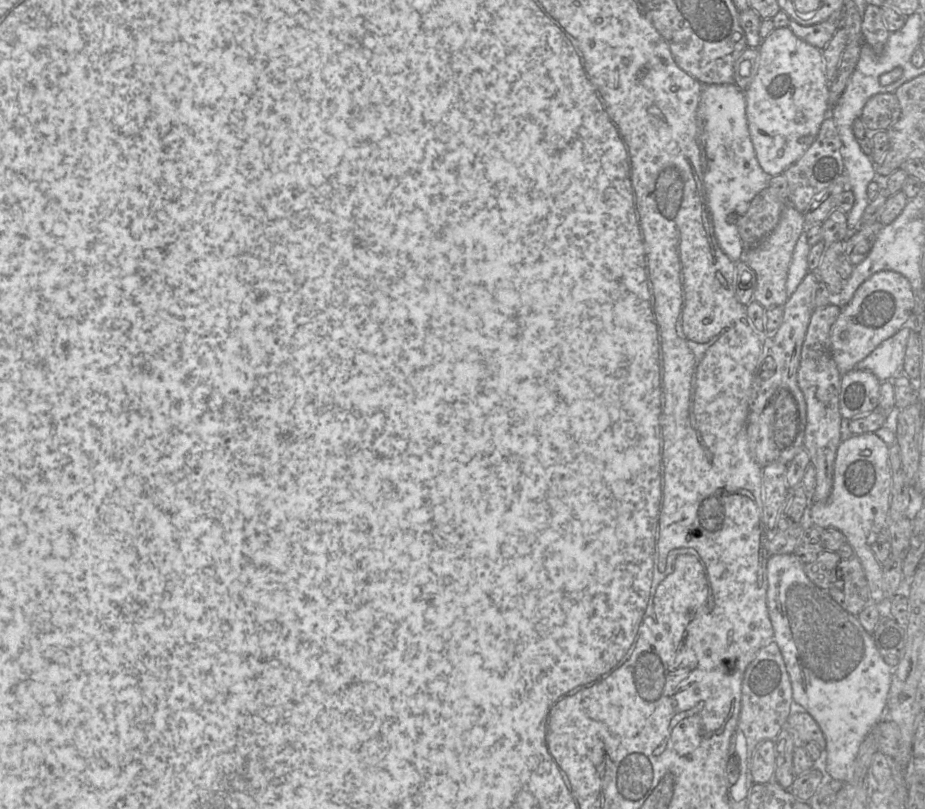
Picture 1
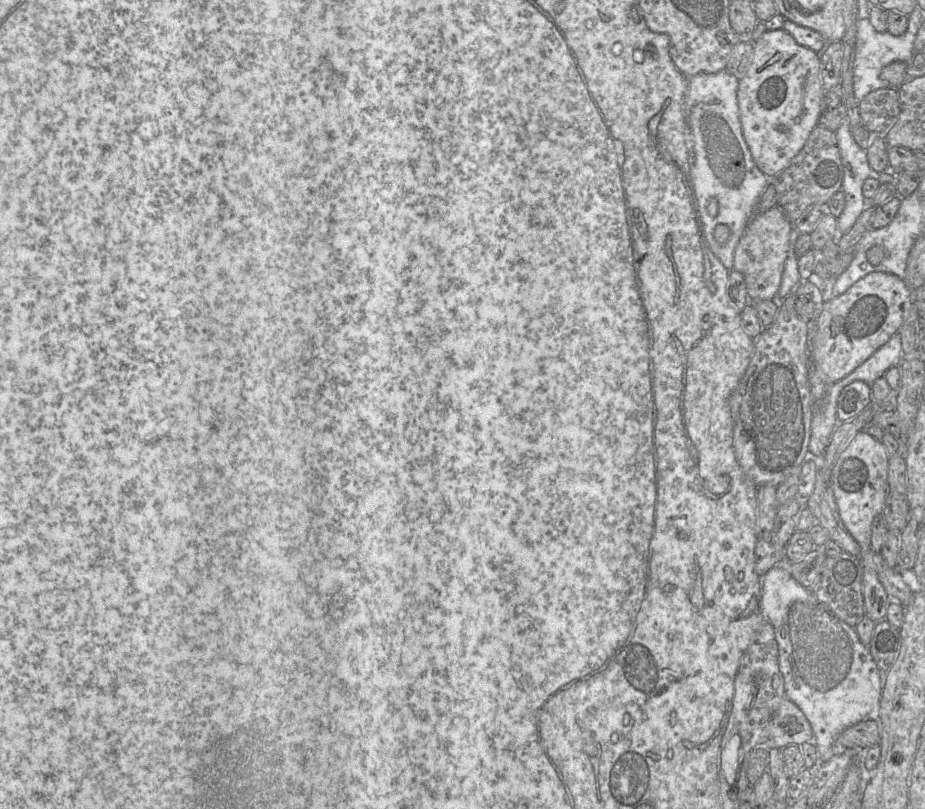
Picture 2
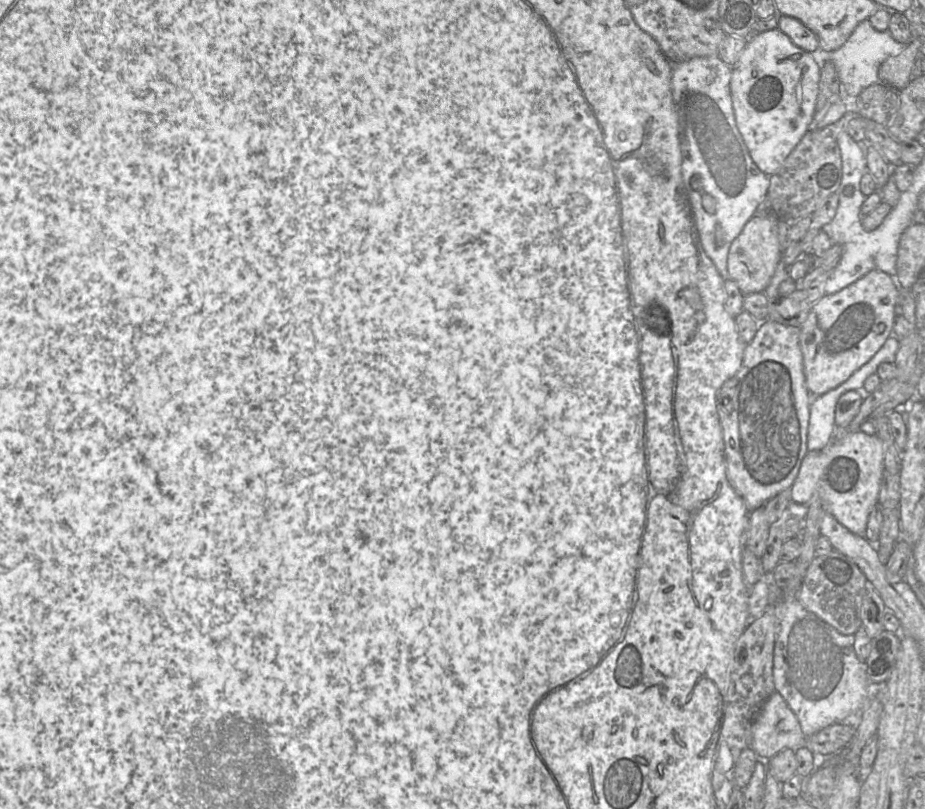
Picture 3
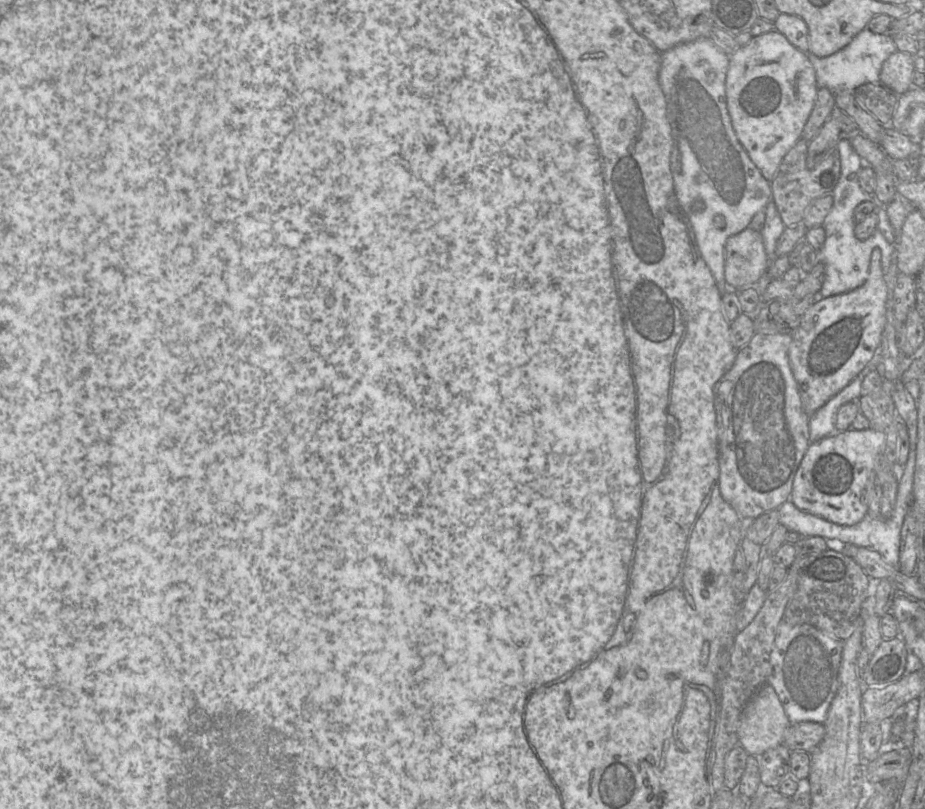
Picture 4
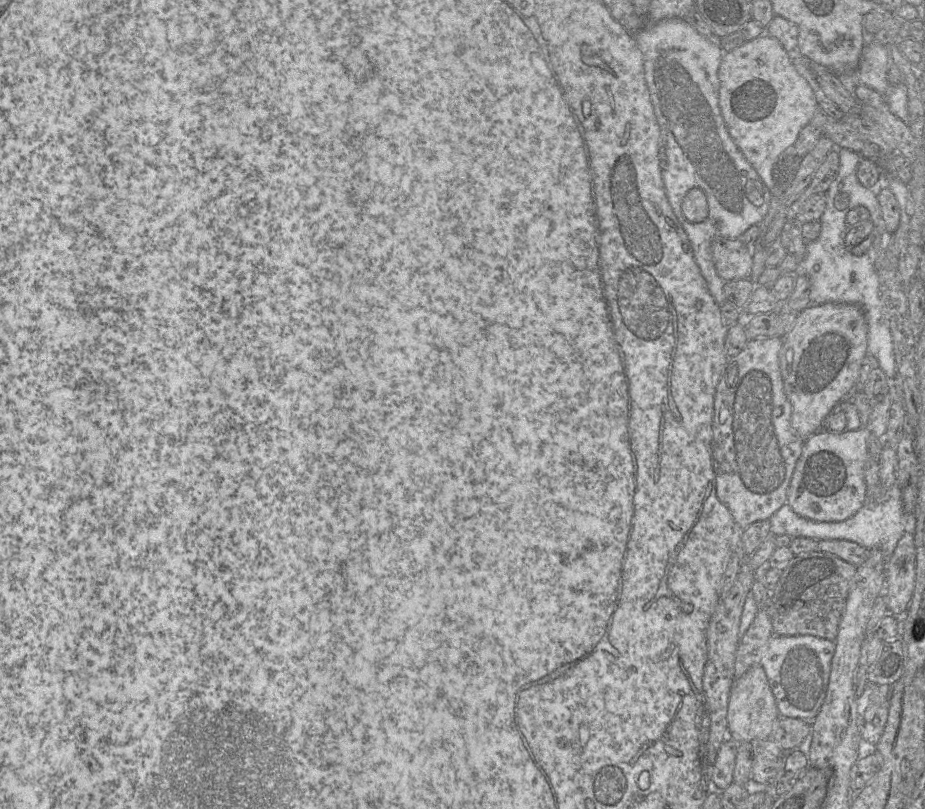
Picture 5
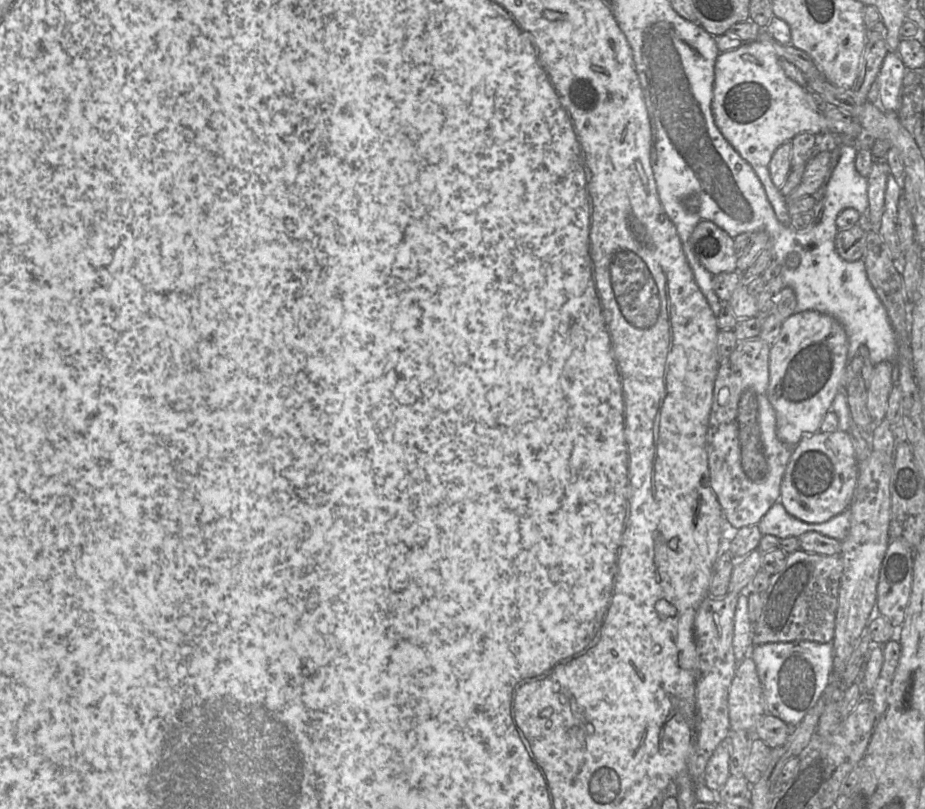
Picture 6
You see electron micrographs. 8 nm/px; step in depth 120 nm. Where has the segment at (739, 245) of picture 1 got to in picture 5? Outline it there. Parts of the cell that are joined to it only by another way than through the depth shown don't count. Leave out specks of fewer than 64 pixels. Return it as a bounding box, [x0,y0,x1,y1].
[632,18,771,305]

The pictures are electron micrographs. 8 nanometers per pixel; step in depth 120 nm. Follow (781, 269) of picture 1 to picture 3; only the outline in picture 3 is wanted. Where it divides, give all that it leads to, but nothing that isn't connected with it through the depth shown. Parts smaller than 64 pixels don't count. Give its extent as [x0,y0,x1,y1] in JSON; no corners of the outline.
[727,214,782,296]

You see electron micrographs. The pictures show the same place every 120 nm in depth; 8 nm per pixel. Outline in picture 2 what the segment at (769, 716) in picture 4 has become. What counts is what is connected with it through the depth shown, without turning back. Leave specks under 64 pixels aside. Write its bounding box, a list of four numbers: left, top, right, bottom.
[768,697,813,749]

